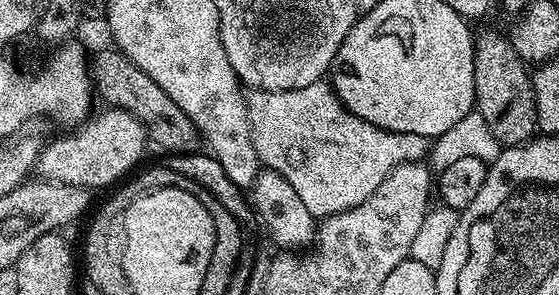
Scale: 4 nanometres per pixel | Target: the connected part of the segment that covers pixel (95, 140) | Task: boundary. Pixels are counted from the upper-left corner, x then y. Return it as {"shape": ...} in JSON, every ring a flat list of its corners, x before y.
{"shape":[[111,107,105,111,99,116,91,115,81,127,71,131,74,132,71,136,62,136,52,141,47,148,45,145,38,154,37,175,54,184,95,190,106,188,109,184,117,185,127,173,137,169,138,159,145,154,148,145,146,128,131,112]]}

